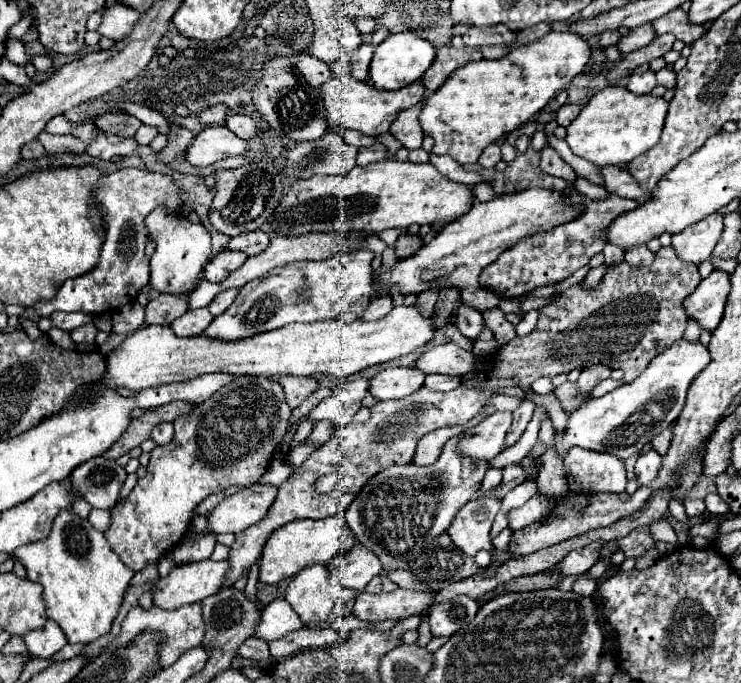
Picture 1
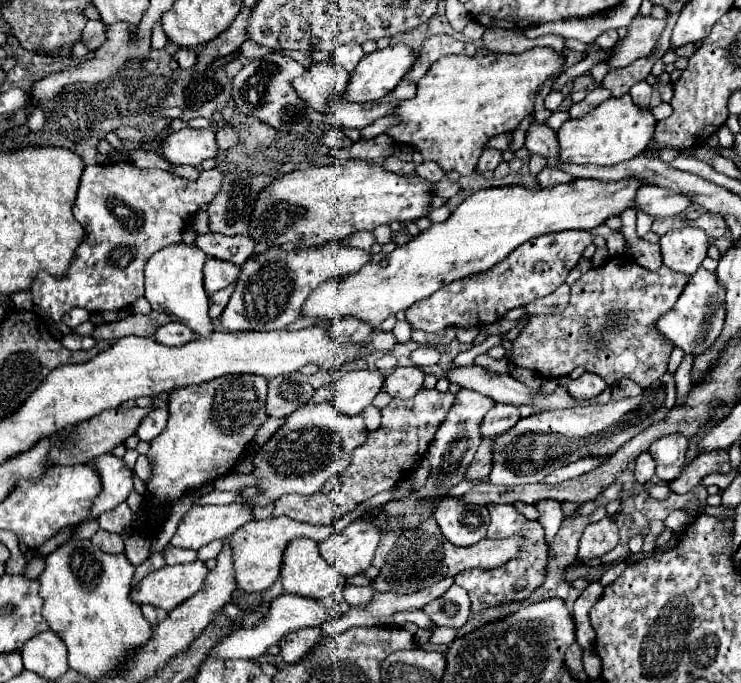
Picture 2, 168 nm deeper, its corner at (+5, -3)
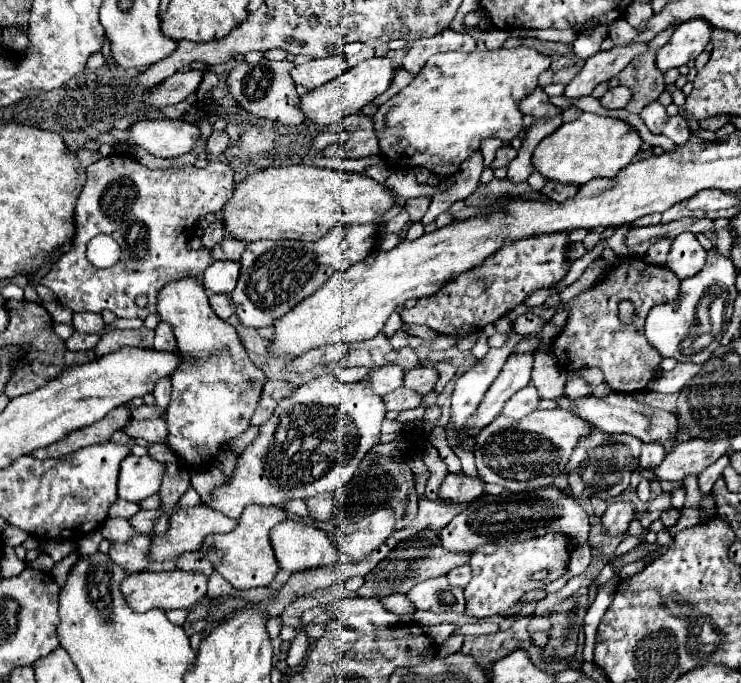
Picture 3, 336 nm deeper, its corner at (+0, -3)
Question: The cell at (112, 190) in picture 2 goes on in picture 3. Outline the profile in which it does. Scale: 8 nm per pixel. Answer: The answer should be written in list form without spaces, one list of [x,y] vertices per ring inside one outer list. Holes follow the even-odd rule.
[[[108,156],[108,158],[102,158],[102,160],[98,160],[98,162],[94,162],[94,164],[90,164],[88,168],[86,168],[86,184],[84,184],[84,188],[82,188],[82,192],[80,192],[80,196],[78,196],[78,200],[76,200],[76,238],[74,238],[74,244],[72,244],[72,250],[68,252],[68,254],[64,254],[48,272],[46,272],[46,276],[40,280],[40,284],[44,284],[44,286],[48,286],[54,294],[56,294],[56,298],[58,298],[58,302],[62,304],[62,306],[66,306],[66,308],[70,308],[72,312],[102,312],[102,310],[112,310],[116,316],[120,316],[120,318],[146,318],[150,312],[156,312],[156,296],[158,296],[158,292],[160,292],[160,288],[162,286],[166,286],[168,282],[172,282],[172,280],[178,280],[178,278],[182,278],[182,276],[200,276],[210,264],[212,264],[212,254],[206,250],[206,248],[200,248],[200,250],[190,250],[188,248],[188,240],[192,238],[192,230],[196,230],[196,222],[202,218],[202,216],[206,216],[208,212],[220,212],[222,208],[224,208],[224,204],[232,198],[232,192],[234,192],[234,172],[232,172],[232,168],[230,166],[226,166],[226,164],[222,164],[222,162],[210,162],[206,168],[198,168],[198,166],[174,166],[174,168],[168,168],[168,170],[150,170],[150,168],[146,168],[146,166],[142,166],[138,160],[134,160],[134,158],[130,158],[130,156]],[[98,234],[108,234],[108,236],[112,236],[116,242],[118,242],[118,246],[122,248],[122,256],[120,256],[120,260],[112,266],[112,268],[96,268],[96,266],[92,266],[90,262],[88,262],[88,258],[86,258],[86,244],[90,242],[90,238],[94,238],[94,236],[98,236]],[[138,296],[146,296],[146,300],[148,300],[148,304],[144,306],[144,308],[138,308],[136,306],[136,298]]]

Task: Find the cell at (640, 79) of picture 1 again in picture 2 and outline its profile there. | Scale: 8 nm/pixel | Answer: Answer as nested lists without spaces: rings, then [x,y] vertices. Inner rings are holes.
[[[635,84],[635,88],[631,88],[631,98],[639,108],[649,108],[649,100],[651,100],[651,86],[645,84]]]

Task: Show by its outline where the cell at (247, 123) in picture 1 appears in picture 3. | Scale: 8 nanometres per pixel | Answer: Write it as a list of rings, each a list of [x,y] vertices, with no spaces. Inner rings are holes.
[[[212,132],[206,142],[208,154],[222,154],[228,148],[228,134],[226,132]]]

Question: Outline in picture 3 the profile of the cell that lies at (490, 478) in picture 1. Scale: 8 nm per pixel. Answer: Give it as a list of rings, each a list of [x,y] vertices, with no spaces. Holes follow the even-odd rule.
[[[548,532],[544,536],[528,538],[526,542],[508,542],[506,546],[480,546],[470,558],[472,566],[472,580],[464,588],[466,596],[466,614],[474,616],[478,620],[490,618],[490,616],[506,616],[522,596],[530,590],[546,588],[546,584],[554,582],[564,574],[564,564],[570,556],[570,544],[564,534],[560,532]],[[546,570],[548,576],[544,580],[532,582],[530,574]]]

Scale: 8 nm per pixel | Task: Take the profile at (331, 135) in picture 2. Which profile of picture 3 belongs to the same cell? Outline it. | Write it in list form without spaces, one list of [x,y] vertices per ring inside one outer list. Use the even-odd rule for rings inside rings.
[[[322,132],[314,138],[314,146],[318,150],[330,146],[330,144],[336,144],[336,142],[342,142],[342,140],[348,140],[348,132]]]

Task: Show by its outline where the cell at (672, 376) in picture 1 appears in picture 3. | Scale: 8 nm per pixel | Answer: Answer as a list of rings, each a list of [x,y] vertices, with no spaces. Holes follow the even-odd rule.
[[[534,410],[526,418],[514,422],[498,416],[484,426],[476,436],[476,466],[484,482],[504,486],[512,492],[524,492],[526,488],[552,486],[554,478],[566,468],[580,438],[590,432],[590,424],[580,420],[568,410]]]

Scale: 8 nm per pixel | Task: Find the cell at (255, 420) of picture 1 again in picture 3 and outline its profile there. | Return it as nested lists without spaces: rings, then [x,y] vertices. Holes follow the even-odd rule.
[[[184,276],[166,284],[158,296],[158,316],[174,328],[178,352],[186,356],[180,370],[172,374],[172,400],[164,416],[168,424],[166,446],[186,464],[198,460],[198,468],[208,460],[216,464],[222,448],[246,432],[266,384],[264,372],[248,358],[236,328],[212,312],[202,286],[198,276]]]

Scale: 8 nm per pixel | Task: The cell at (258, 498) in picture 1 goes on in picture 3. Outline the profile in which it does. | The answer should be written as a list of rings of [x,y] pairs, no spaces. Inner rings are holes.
[[[204,504],[194,508],[180,508],[170,516],[170,530],[166,532],[166,536],[152,536],[150,558],[174,560],[182,552],[200,550],[204,536],[232,532],[236,524],[238,520],[232,520]]]

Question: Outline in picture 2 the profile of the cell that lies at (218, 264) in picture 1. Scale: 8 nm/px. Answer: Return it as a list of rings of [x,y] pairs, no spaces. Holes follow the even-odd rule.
[[[207,258],[205,266],[203,266],[203,276],[205,276],[207,294],[213,294],[217,290],[227,288],[231,282],[237,280],[239,266],[237,264],[227,264],[225,260]]]

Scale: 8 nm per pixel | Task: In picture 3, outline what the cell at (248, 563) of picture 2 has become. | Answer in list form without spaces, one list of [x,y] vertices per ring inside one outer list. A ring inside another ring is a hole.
[[[248,506],[238,520],[238,526],[228,534],[210,534],[202,544],[202,552],[208,560],[212,560],[214,568],[236,588],[250,590],[258,586],[270,586],[274,576],[278,574],[276,554],[272,552],[270,530],[272,526],[288,520],[288,514],[280,508],[266,506]]]

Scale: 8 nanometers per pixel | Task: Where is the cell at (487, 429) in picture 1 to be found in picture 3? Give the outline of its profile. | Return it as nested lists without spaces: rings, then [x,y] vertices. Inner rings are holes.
[[[528,384],[526,388],[518,390],[502,408],[502,416],[508,416],[512,420],[520,420],[524,416],[528,416],[532,410],[536,410],[538,406],[538,392],[534,388],[534,384]]]

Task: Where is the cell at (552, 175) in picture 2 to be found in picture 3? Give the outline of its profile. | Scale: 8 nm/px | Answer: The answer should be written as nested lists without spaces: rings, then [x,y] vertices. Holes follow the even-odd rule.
[[[548,180],[544,190],[542,190],[550,200],[556,200],[556,202],[562,202],[570,196],[574,196],[578,192],[576,186],[570,186],[570,184],[556,184],[556,180]]]

